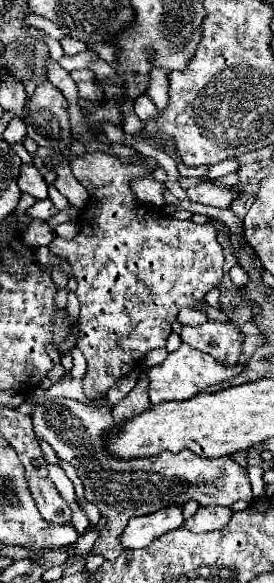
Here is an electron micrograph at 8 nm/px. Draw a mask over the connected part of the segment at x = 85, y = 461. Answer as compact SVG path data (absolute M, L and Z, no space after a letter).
M52 398L52 400L44 400L44 402L34 400L34 406L36 408L30 416L32 416L32 424L34 424L34 432L36 432L38 440L46 440L54 448L54 452L58 454L60 460L72 464L78 470L78 478L84 484L86 500L96 504L100 514L106 518L106 526L90 550L92 554L100 554L104 560L116 560L120 556L120 552L124 550L124 546L118 540L132 516L152 514L156 510L168 508L172 504L186 504L188 500L198 500L200 506L232 506L236 500L252 500L252 486L246 476L246 468L242 468L228 456L200 458L192 450L182 450L178 454L164 450L156 456L124 460L124 458L112 456L104 446L106 444L104 436L108 436L108 432L112 434L120 428L112 418L112 406L98 408L94 404L84 404L84 402L70 400L70 398Z

